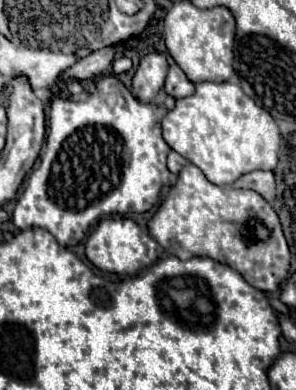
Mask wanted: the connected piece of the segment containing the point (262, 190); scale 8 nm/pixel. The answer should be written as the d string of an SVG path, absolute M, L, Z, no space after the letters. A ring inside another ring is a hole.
M253 171L253 173L247 173L247 175L239 177L233 183L233 187L237 187L237 189L241 189L241 187L253 189L259 195L263 195L269 203L273 203L275 197L277 197L277 193L275 193L275 175L271 171Z

